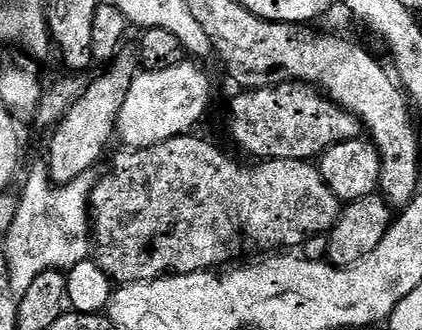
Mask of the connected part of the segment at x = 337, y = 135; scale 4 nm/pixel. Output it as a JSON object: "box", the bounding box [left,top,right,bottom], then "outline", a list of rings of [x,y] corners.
{"box":[229,83,343,162],"outline":[[[304,83],[241,91],[229,105],[229,129],[234,139],[253,156],[250,158],[312,162],[318,155],[324,154],[329,146],[337,145],[343,139],[342,110],[330,108],[329,121],[321,117],[320,96],[322,94],[316,88]]]}

